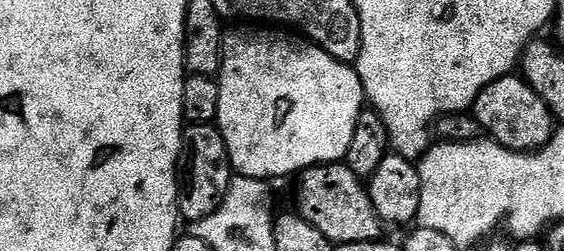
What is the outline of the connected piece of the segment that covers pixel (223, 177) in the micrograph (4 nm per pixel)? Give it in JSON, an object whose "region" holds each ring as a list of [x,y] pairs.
{"region":[[[212,124],[189,125],[184,131],[178,167],[181,219],[191,224],[210,216],[210,212],[222,204],[233,177],[232,161],[220,129]]]}

